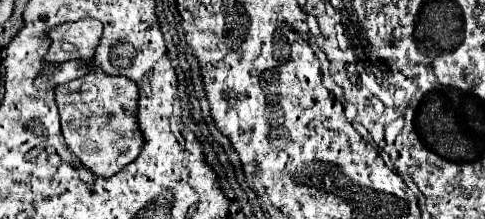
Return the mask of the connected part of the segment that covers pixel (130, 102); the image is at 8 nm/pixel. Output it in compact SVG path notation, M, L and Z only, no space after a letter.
M100 70L96 72L90 72L90 76L96 76L96 84L88 86L84 84L82 78L78 80L72 80L68 84L60 84L54 88L54 100L56 100L56 106L58 106L58 112L60 114L61 130L68 148L80 158L80 162L92 170L94 174L102 176L102 178L110 178L114 176L120 168L124 168L126 164L130 164L132 160L136 160L136 156L140 154L140 148L144 144L140 132L138 132L138 124L136 124L136 106L138 106L138 86L124 78L124 76L106 76L102 74Z

